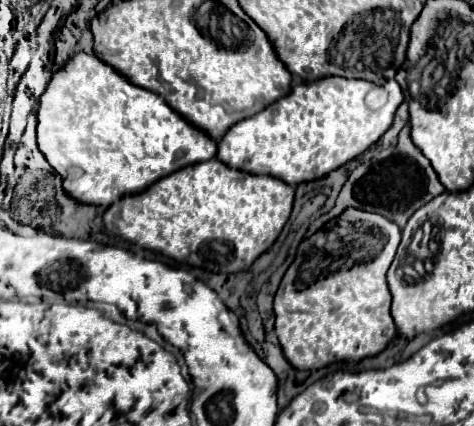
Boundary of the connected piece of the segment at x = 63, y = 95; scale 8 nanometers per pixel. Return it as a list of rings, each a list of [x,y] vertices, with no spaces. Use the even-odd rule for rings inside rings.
[[[77,52],[57,70],[57,74],[53,74],[49,86],[39,98],[37,118],[39,150],[55,168],[55,172],[61,174],[65,192],[79,202],[97,204],[103,208],[125,194],[143,192],[155,180],[183,166],[211,160],[217,152],[217,142],[207,132],[195,128],[181,114],[177,114],[159,94],[135,86],[113,66],[87,52]]]

